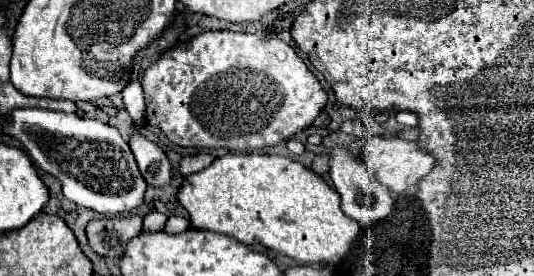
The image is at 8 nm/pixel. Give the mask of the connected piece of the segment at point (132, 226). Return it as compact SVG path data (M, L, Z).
M137 214L101 218L101 220L91 220L87 224L87 238L91 248L99 256L113 258L115 252L123 252L127 248L127 242L135 238L141 232L141 228L143 228L143 218Z

